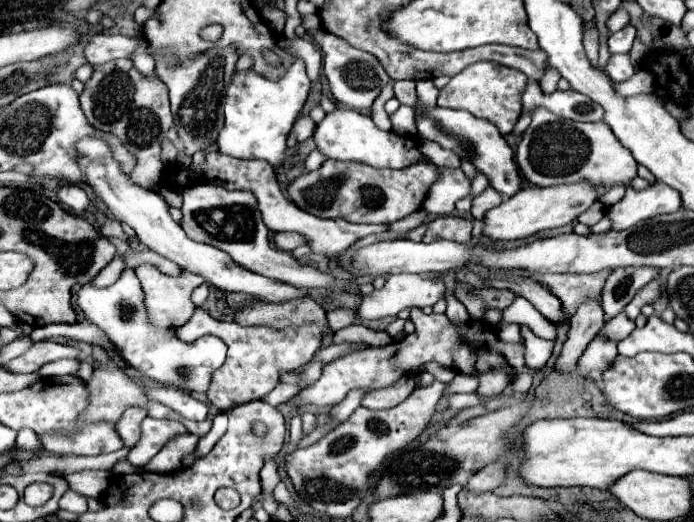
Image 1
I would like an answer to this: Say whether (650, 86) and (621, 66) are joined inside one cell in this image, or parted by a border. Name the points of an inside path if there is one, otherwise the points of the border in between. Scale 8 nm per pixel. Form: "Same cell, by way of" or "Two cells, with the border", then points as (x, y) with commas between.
Two cells, with the border (613, 82), (622, 82), (631, 79), (637, 73), (637, 70)

